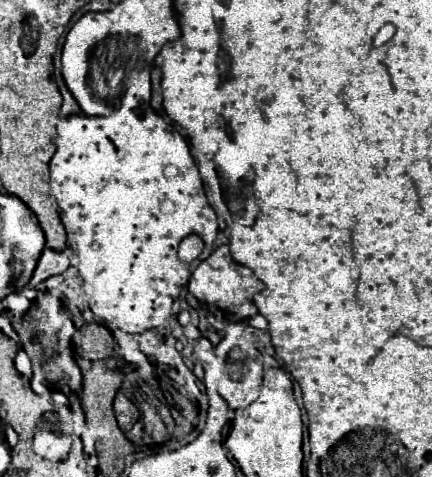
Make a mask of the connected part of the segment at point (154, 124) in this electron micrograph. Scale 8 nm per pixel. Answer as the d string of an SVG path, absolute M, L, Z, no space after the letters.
M114 110L110 116L74 116L70 120L60 120L52 134L54 137L50 137L50 141L54 145L56 142L56 152L50 160L50 186L52 186L54 198L60 206L60 216L62 216L66 230L72 230L76 234L76 250L78 250L78 258L80 258L78 272L94 290L92 300L90 300L92 312L100 320L110 324L112 328L124 330L128 334L140 334L140 332L162 326L172 316L172 304L180 296L180 292L174 292L174 290L182 286L182 280L178 278L178 274L180 274L180 270L186 268L176 258L176 250L178 250L180 240L186 238L188 234L198 234L206 242L206 246L210 248L219 232L218 216L206 198L204 180L200 176L198 164L192 156L188 140L182 136L182 132L176 128L176 124L172 124L170 120L166 120L162 116L144 116L144 114L122 112L122 110Z

